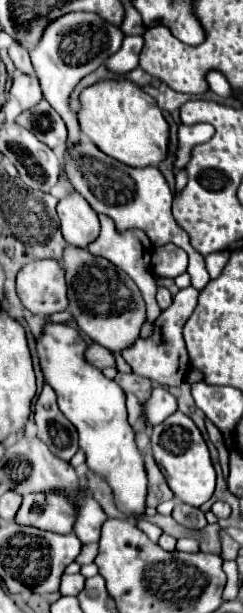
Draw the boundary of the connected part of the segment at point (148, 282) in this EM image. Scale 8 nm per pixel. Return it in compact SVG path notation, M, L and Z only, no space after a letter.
M100 216L100 224L102 224L102 232L100 232L98 240L94 244L90 244L90 248L88 248L90 254L110 260L116 268L124 270L136 282L136 286L142 290L142 296L144 296L146 306L148 306L148 322L154 322L160 316L160 308L158 308L158 302L156 302L158 286L156 286L154 274L150 270L150 256L152 256L150 248L152 248L152 244L150 244L148 236L144 232L136 232L136 230L126 230L126 232L120 234L114 228L114 222L108 216Z

